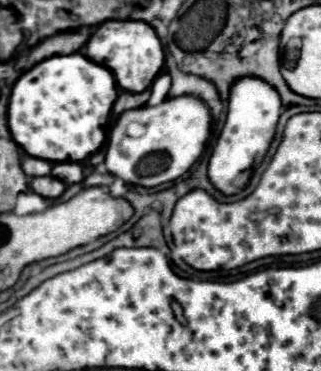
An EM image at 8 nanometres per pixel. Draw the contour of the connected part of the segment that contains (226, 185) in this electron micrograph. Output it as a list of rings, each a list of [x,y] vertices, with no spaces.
[[[243,77],[235,81],[229,95],[229,111],[225,127],[217,139],[213,155],[209,159],[207,177],[223,195],[237,195],[245,189],[253,175],[253,167],[265,157],[281,115],[279,93],[257,77]]]

